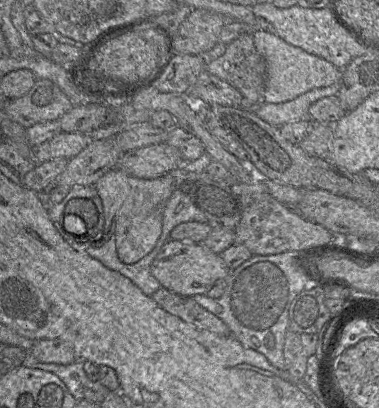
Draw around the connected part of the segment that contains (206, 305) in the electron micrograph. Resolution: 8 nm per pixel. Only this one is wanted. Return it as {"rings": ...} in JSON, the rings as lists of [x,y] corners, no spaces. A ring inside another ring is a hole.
{"rings":[[[298,252],[253,255],[230,272],[221,297],[214,299],[204,295],[192,296],[201,307],[220,318],[229,328],[230,335],[245,348],[263,354],[273,366],[282,371],[286,371],[283,347],[290,328],[290,305],[301,291],[314,287],[297,264]]]}

